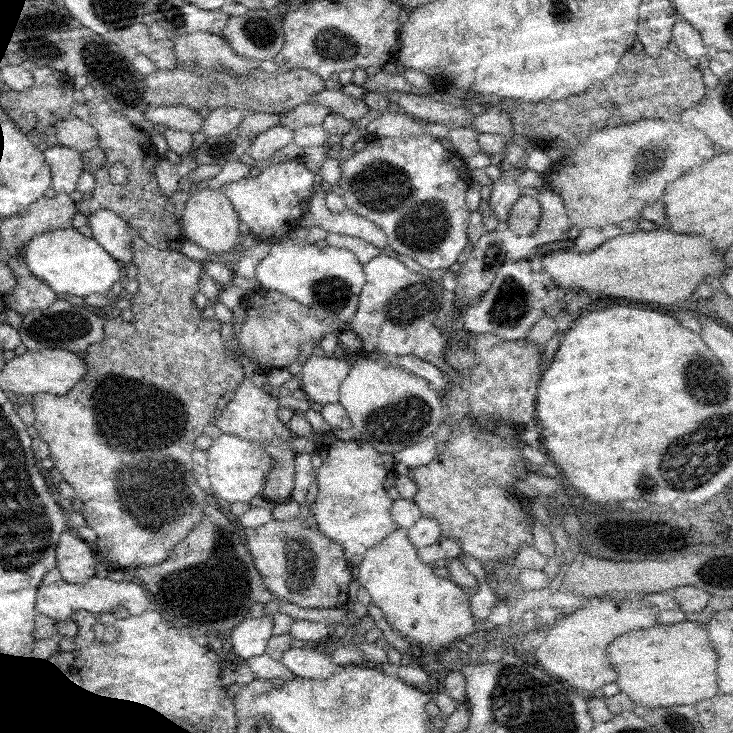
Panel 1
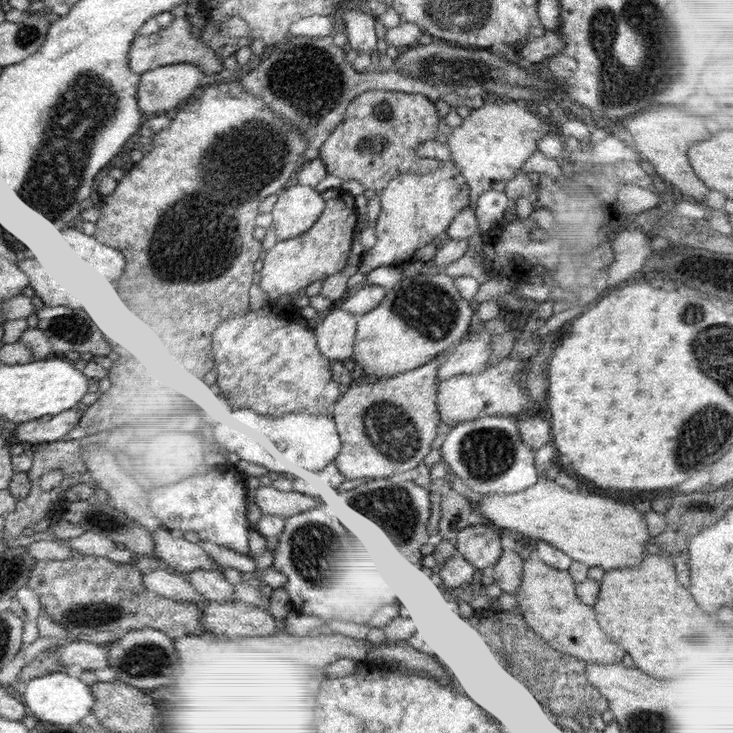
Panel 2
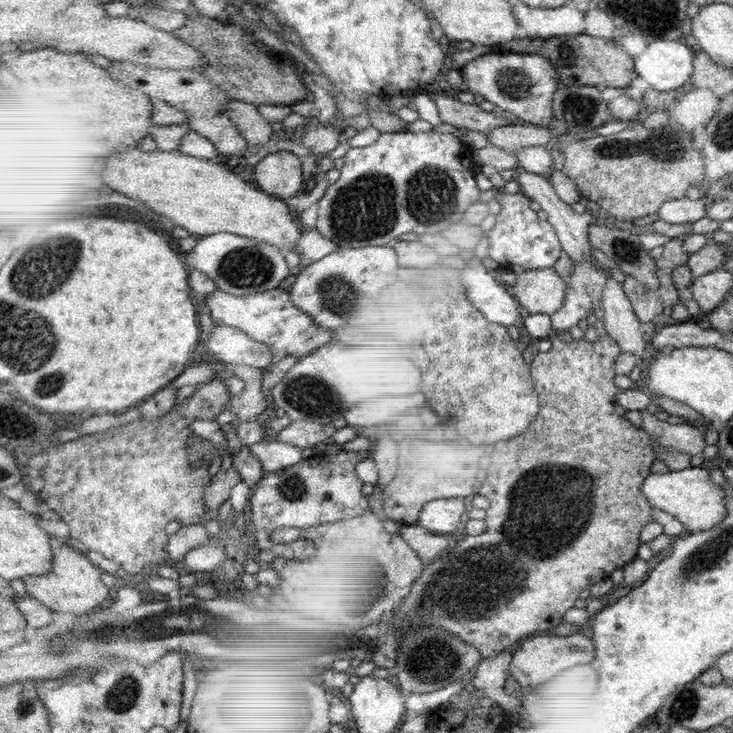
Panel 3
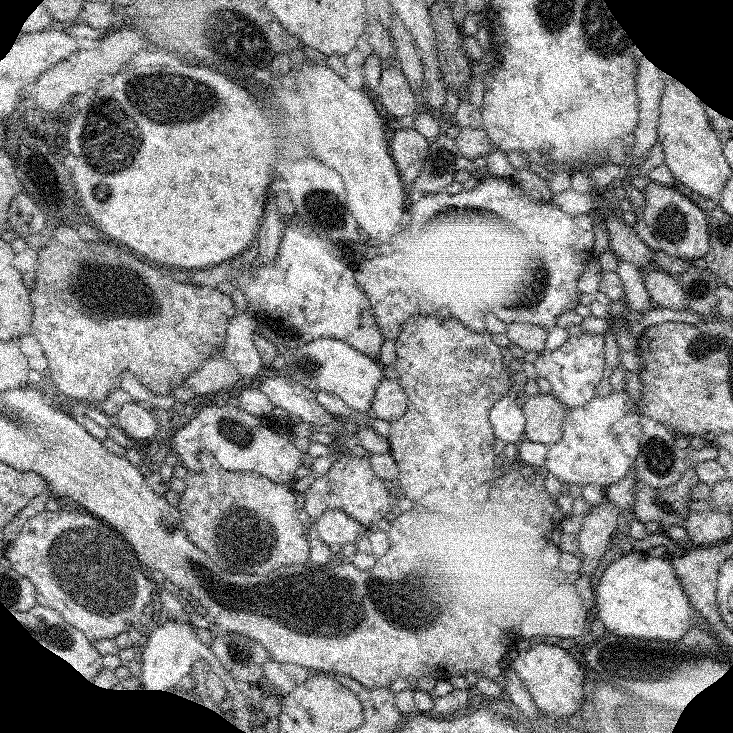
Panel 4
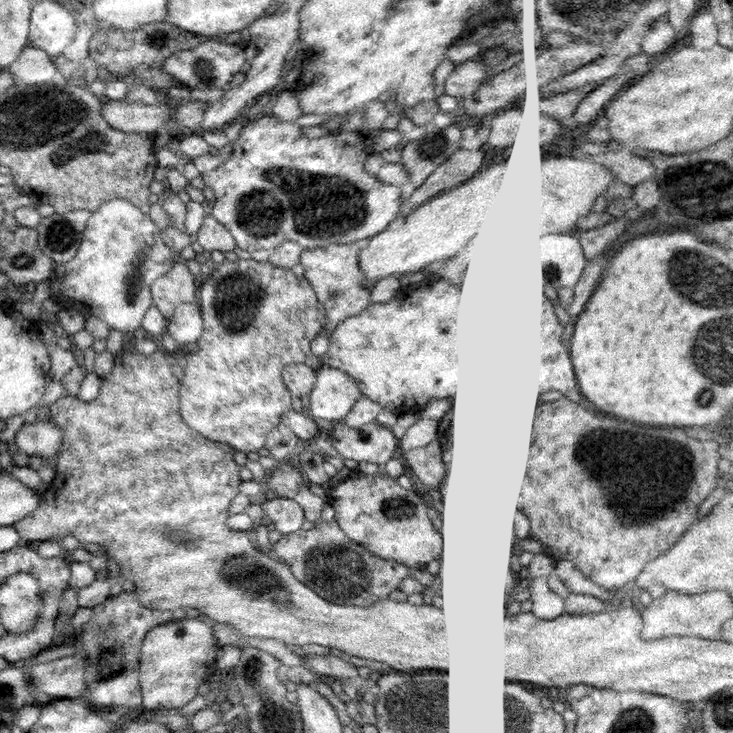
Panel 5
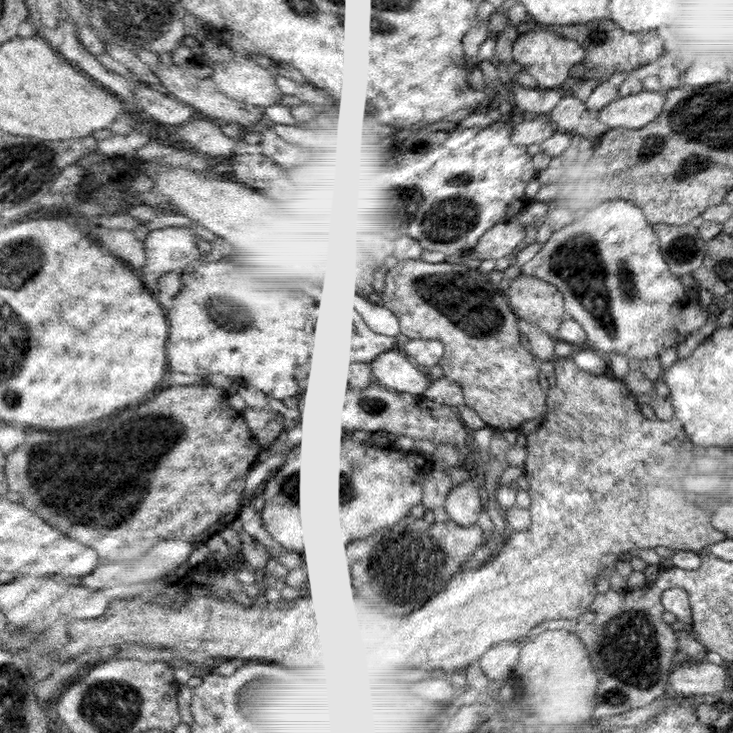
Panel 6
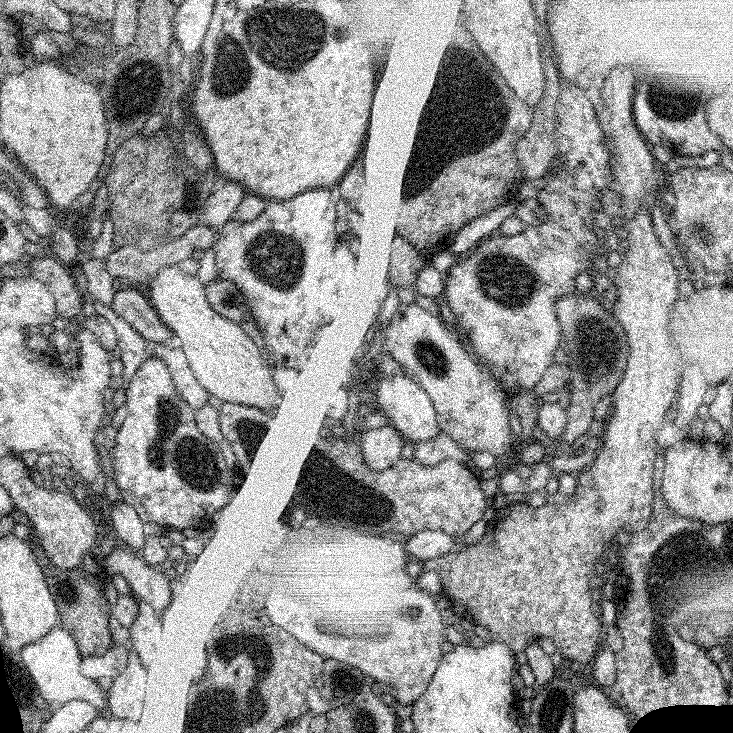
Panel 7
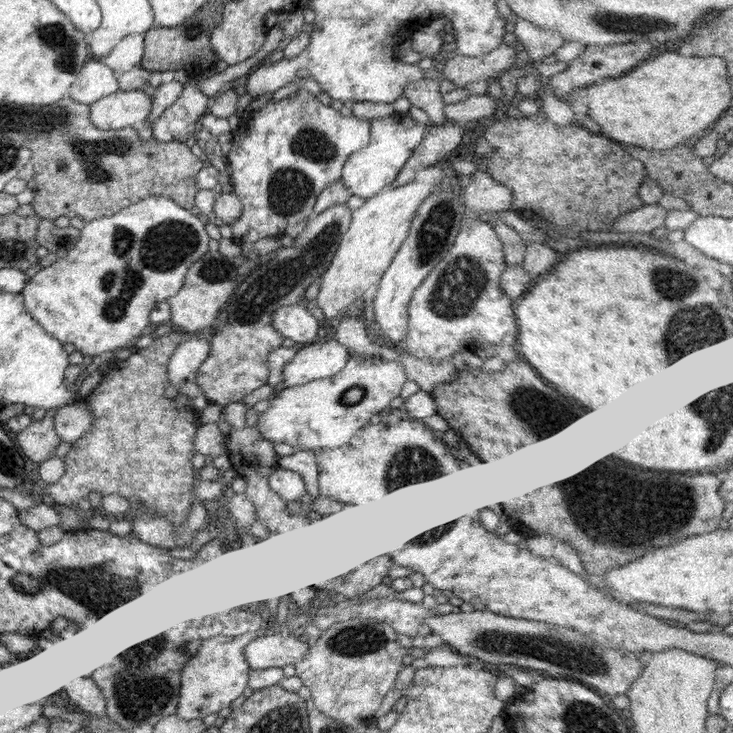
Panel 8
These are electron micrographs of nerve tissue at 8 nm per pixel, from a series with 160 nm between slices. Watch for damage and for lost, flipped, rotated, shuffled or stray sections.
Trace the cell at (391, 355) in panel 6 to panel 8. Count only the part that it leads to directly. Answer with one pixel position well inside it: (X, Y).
(314, 363)

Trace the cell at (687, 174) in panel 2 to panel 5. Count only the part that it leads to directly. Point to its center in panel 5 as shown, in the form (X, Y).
(672, 616)

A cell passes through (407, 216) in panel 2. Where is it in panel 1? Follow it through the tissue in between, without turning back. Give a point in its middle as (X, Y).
(351, 507)

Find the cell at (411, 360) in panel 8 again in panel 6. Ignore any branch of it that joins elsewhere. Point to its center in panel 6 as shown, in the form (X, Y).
(267, 426)

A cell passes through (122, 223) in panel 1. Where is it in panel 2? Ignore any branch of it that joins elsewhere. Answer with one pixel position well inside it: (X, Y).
(57, 429)

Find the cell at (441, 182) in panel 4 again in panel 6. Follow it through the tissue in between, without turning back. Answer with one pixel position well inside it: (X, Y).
(289, 156)

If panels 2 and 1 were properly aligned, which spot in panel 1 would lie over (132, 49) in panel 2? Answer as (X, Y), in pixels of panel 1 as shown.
(37, 588)

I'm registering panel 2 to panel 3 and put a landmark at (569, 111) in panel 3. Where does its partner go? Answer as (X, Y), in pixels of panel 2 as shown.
(162, 656)

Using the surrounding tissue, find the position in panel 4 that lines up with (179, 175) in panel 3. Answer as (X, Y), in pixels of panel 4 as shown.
(338, 97)

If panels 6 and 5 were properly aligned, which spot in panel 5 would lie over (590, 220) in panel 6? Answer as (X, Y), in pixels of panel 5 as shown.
(139, 212)

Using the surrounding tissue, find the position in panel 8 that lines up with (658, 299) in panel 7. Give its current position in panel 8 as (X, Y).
(389, 623)

